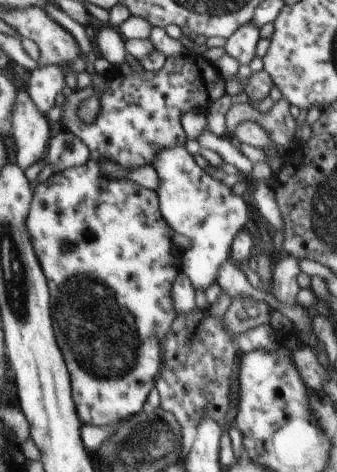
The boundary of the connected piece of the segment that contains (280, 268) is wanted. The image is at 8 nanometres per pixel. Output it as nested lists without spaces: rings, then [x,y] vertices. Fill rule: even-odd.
[[[284,254],[280,261],[274,266],[274,276],[271,293],[281,303],[293,306],[296,302],[296,295],[301,289],[298,284],[298,277],[302,273],[299,267],[299,260],[292,255]]]

